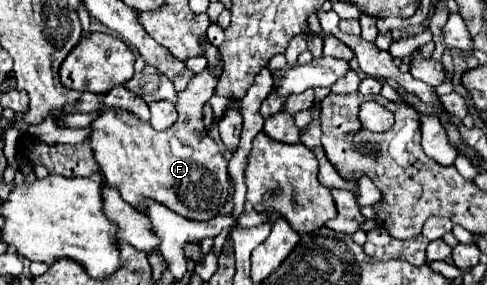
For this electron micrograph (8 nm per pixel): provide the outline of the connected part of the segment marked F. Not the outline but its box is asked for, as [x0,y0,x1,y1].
[88,65,228,221]

